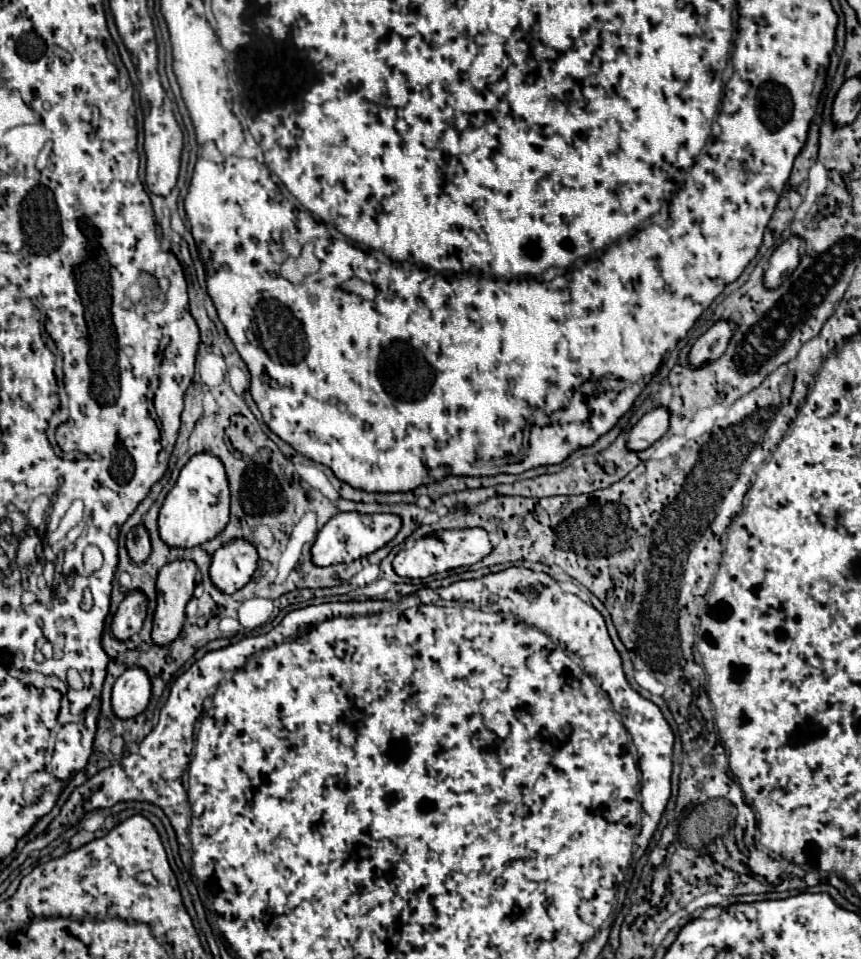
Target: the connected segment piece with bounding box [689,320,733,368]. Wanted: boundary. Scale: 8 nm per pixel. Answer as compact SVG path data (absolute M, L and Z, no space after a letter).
M715 322L703 336L697 338L689 352L689 368L701 368L705 364L715 362L723 352L733 334L733 324Z

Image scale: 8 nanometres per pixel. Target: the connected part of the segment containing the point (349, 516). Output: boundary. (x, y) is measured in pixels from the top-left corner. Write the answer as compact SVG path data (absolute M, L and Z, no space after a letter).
M357 512L337 514L319 530L317 540L311 548L311 560L315 566L353 562L383 548L389 540L397 536L399 528L401 528L401 518L397 518L395 514L357 514Z

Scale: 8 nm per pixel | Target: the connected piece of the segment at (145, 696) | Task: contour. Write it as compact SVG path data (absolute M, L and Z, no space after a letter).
M141 668L125 670L125 674L121 674L121 678L117 678L113 686L111 694L113 714L121 720L133 718L147 708L149 696L151 696L151 682L145 670Z

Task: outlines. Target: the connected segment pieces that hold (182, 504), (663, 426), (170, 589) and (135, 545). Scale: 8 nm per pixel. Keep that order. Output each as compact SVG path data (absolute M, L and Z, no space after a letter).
M195 454L181 470L159 512L159 536L169 548L195 548L215 538L229 520L229 484L219 458Z
M655 408L647 412L631 430L627 448L631 452L641 452L653 446L669 428L669 412L665 408Z
M185 560L169 562L159 570L157 608L153 614L153 632L151 632L151 638L157 646L167 646L179 636L179 632L183 628L183 620L185 620L185 606L191 600L196 586L195 574L197 574L197 566L193 566L193 562L185 562Z
M135 526L127 534L127 552L129 552L129 558L135 564L145 562L145 558L149 556L151 542L149 542L149 534L145 534L145 528L143 526Z

